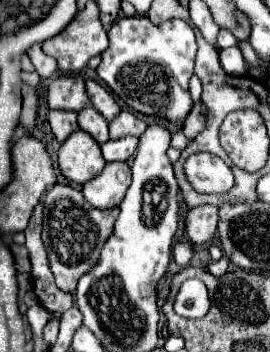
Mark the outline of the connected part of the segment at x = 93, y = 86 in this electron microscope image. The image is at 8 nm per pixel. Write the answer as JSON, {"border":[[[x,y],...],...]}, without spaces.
{"border":[[[87,79],[87,93],[89,93],[89,99],[91,99],[91,105],[107,119],[111,121],[119,111],[119,103],[115,101],[115,97],[99,83],[99,81],[93,81],[93,79]]]}

